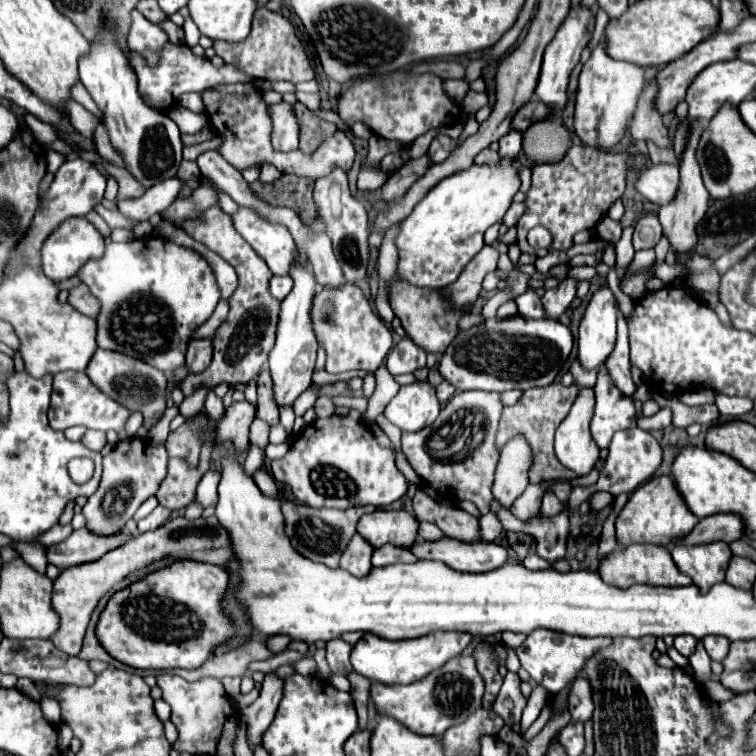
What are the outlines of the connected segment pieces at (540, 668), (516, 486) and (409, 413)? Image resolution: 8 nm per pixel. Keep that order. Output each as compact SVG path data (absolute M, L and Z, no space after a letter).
M546 628L532 630L526 640L516 648L516 656L520 660L520 666L530 674L530 678L544 686L550 694L556 694L562 690L570 680L576 678L576 674L582 670L586 658L594 654L594 650L608 646L610 638L584 638L584 636L572 636L564 632L554 632Z
M522 436L510 440L500 452L492 494L502 504L502 508L510 510L514 500L528 486L530 462L532 462L530 446Z
M428 382L402 386L388 402L384 416L402 432L418 432L430 426L440 414L440 404L434 388Z

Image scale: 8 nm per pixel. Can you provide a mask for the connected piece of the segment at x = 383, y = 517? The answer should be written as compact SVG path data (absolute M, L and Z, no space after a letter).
M404 508L376 510L372 514L364 514L356 526L356 530L374 548L380 548L384 544L394 544L398 548L412 548L418 536L418 528L420 520L414 516L414 512L408 512Z

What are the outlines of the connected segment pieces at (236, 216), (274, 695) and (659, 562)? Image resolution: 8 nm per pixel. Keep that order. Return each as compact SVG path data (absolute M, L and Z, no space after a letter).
M246 206L232 214L232 222L240 236L258 252L258 256L266 260L272 274L288 274L288 268L296 256L296 244L286 226L272 224Z
M266 674L258 700L254 704L250 704L248 708L240 710L240 718L248 726L246 740L248 740L250 750L260 746L262 734L266 732L266 728L274 720L280 698L282 698L282 680L274 678L274 674Z
M632 544L630 548L624 550L614 550L606 560L600 562L598 568L602 580L606 580L606 584L614 584L616 588L630 588L634 584L650 584L650 586L690 586L692 580L682 574L668 548L660 548L660 546L652 546L652 544Z

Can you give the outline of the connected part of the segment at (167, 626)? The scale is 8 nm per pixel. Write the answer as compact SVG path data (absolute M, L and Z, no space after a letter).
M192 560L174 562L116 592L98 620L96 636L104 650L126 666L140 670L196 670L212 656L212 650L236 636L234 622L222 608L228 584L230 576L220 566Z

